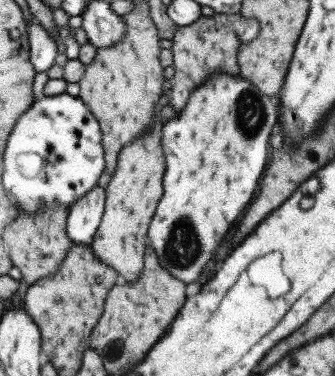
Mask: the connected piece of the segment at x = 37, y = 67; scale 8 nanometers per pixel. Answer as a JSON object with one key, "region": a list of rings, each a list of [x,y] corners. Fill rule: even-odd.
{"region":[[[30,18],[25,21],[25,33],[28,42],[29,62],[35,73],[50,69],[56,57],[56,43],[46,32],[38,20]]]}

